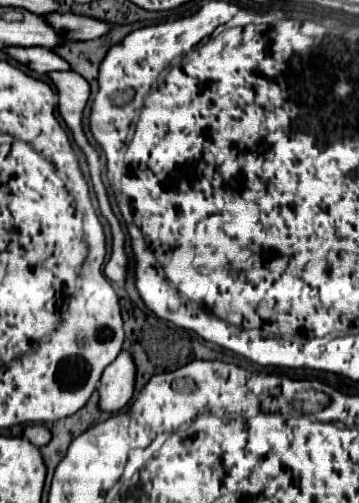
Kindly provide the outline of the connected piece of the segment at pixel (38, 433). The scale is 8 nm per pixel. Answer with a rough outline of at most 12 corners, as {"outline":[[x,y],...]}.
{"outline":[[27,425],[23,437],[43,447],[51,433],[43,425]]}

